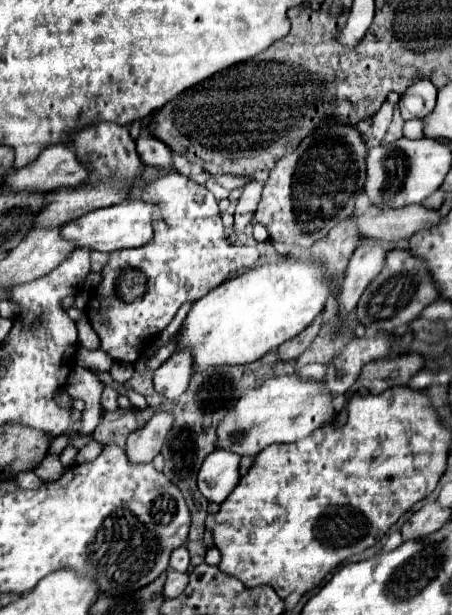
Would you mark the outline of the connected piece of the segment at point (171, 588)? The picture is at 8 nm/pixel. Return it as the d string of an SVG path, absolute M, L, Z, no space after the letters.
M169 570L167 572L167 582L165 582L165 598L179 596L185 590L187 584L189 584L189 576L185 572Z

